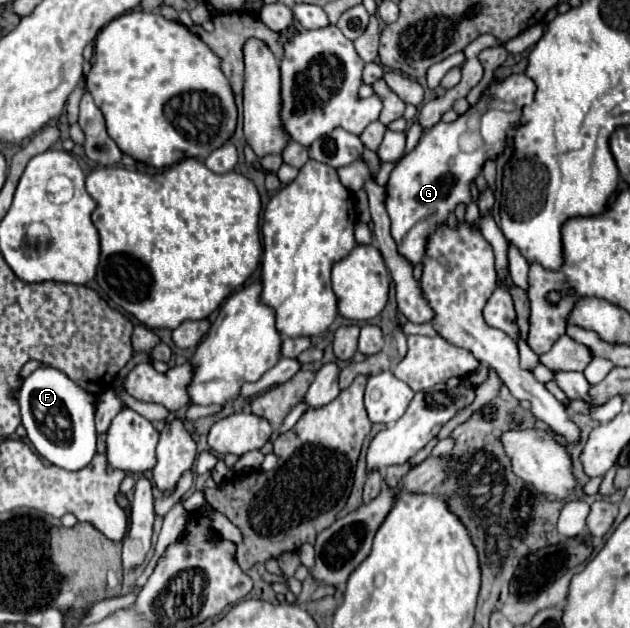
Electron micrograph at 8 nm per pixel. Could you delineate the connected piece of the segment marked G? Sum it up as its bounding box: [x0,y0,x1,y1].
[386,74,534,266]

